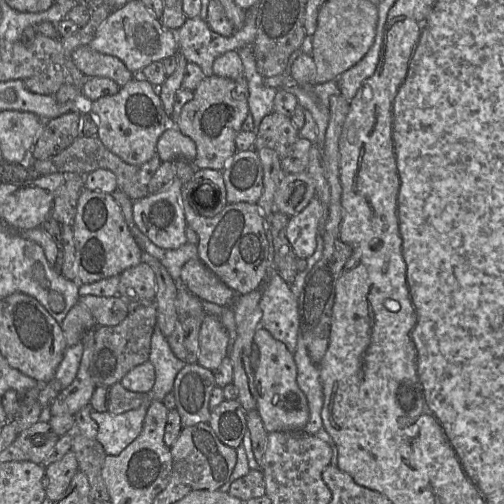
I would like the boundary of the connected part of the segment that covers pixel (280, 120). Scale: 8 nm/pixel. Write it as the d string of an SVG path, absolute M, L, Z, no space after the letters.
M273 111L262 119L257 129L255 150L270 148L281 160L291 153L299 137L290 117Z

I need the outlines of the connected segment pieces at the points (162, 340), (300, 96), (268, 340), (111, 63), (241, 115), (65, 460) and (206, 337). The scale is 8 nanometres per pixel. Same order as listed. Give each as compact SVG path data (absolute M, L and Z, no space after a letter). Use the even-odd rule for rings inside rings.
M157 326L154 327L151 339L149 362L155 368L155 383L148 393L155 395L157 401L162 401L172 392L177 374L187 363L174 355L168 337L165 337Z
M336 80L313 86L311 89L304 89L299 85L282 86L281 88L293 93L297 97L299 105L312 114L317 126L315 144L322 149L330 121L330 98L340 93Z
M259 327L253 339L259 350L255 369L257 410L268 433L276 431L304 431L310 416L308 401L297 383L294 353L275 339L266 329Z
M89 45L77 47L71 52L70 57L76 67L88 78L109 78L122 87L135 76L118 58L102 54Z
M213 74L203 79L194 91L194 97L182 108L176 127L196 144L195 168L223 170L237 152L235 137L250 113L248 106L248 83L245 76L238 79L219 77Z
M73 451L67 452L59 461L46 467L45 491L47 498L56 502L69 488L78 470L78 461Z
M204 316L199 332L198 364L213 372L229 355L229 336L225 327L218 317Z

